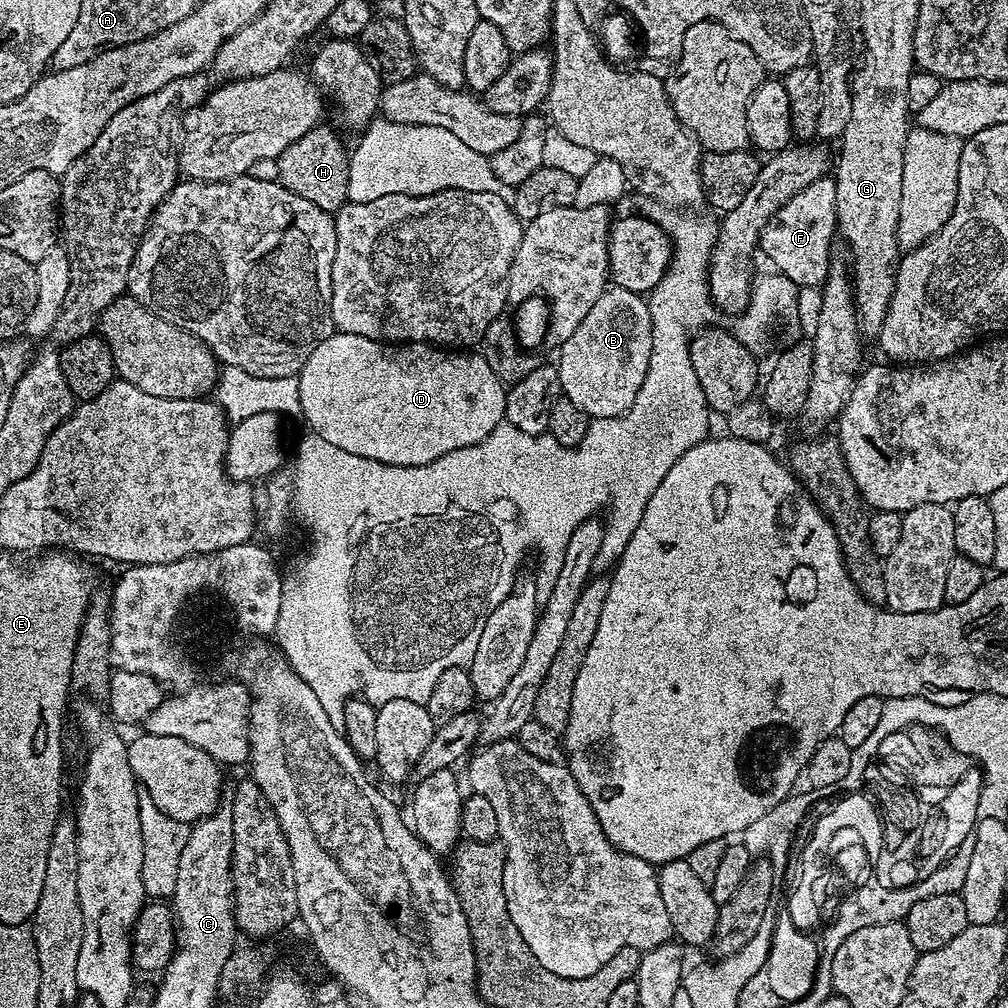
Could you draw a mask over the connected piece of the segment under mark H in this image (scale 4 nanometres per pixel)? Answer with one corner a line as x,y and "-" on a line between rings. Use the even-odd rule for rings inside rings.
321,122
316,127
306,130
296,142
290,142
286,150
274,161
275,175
286,190
298,194
298,198
306,198
306,202
314,202
322,210
333,214
340,207
349,203
347,194
347,176
350,152
344,149
340,141
341,133
335,127
327,128
327,123

